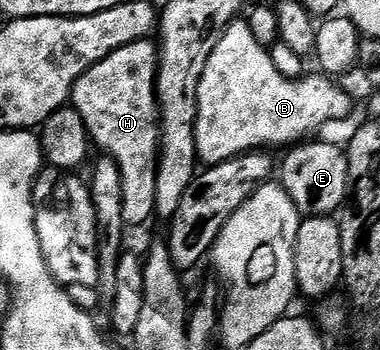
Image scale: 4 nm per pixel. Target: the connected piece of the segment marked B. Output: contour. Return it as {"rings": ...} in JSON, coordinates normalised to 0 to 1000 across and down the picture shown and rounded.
{"rings":[[[624,60],[603,71],[574,129],[563,129],[563,151],[553,151],[553,174],[542,174],[542,209],[532,209],[532,231],[521,243],[526,297],[516,337],[516,440],[524,463],[566,471],[658,431],[718,426],[745,409],[779,414],[818,389],[811,386],[818,374],[858,360],[871,340],[911,337],[932,314],[926,280],[871,223],[829,211],[811,209],[787,226],[766,226],[732,209],[732,197],[721,197],[708,137],[668,117],[668,94],[658,94],[650,63]]]}

